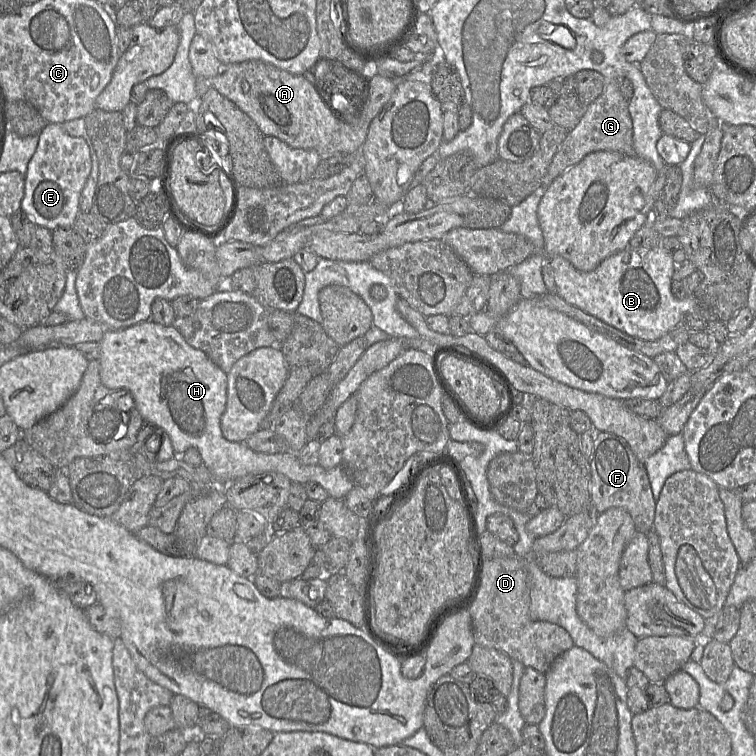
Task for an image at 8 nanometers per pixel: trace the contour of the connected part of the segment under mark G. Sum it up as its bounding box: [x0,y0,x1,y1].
[541,80,635,187]

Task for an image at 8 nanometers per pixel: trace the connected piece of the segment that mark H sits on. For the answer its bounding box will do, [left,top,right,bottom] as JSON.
[100,320,354,500]

